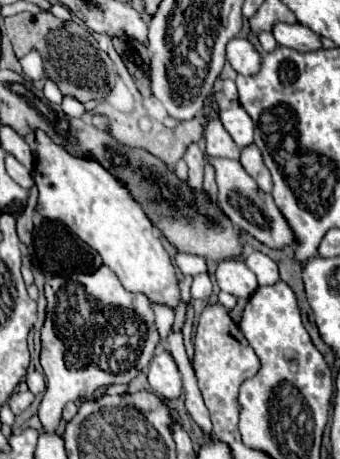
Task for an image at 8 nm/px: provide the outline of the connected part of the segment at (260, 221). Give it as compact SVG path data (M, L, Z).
M209 157L209 163L215 169L215 179L217 179L217 187L219 187L219 195L217 195L217 203L221 207L221 211L243 231L247 231L249 235L253 235L257 241L281 249L285 245L293 245L295 243L295 235L289 229L287 221L283 219L283 215L279 213L277 205L273 203L271 193L263 193L259 191L257 183L245 173L245 169L241 167L239 161L229 161L229 159L219 159L219 157Z

